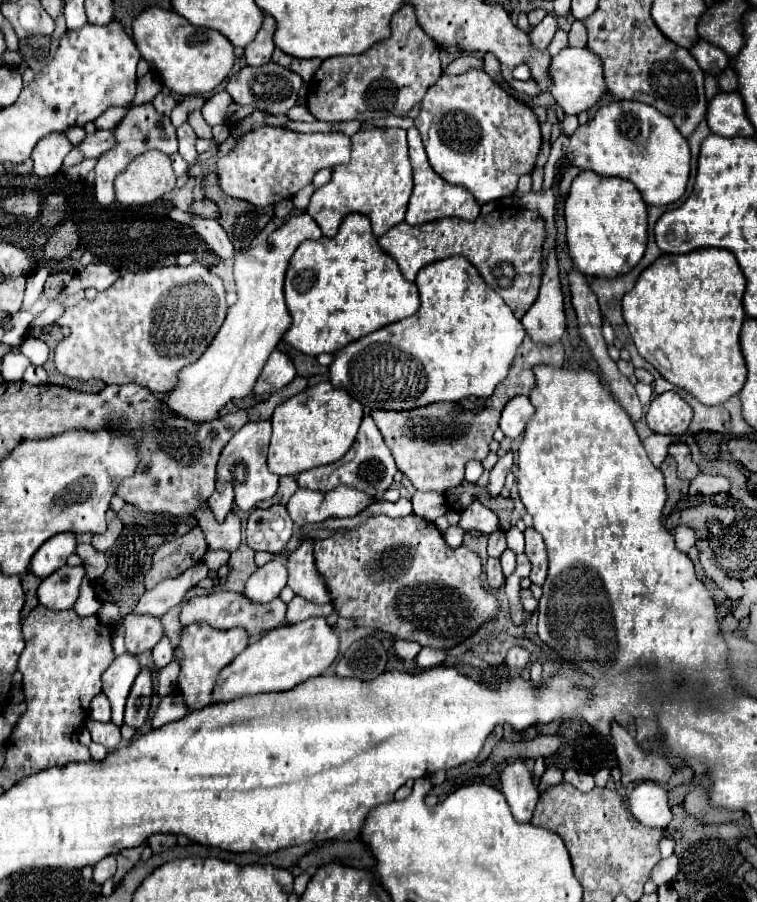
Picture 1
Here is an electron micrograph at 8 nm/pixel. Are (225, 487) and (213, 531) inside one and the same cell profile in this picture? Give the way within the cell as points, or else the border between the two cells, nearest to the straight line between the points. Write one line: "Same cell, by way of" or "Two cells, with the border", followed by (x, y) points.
Two cells, with the border (207, 502), (209, 504), (209, 507), (211, 508), (211, 511), (214, 513), (214, 516), (219, 521), (224, 521), (226, 519), (226, 516), (235, 508)

